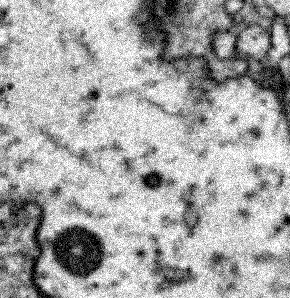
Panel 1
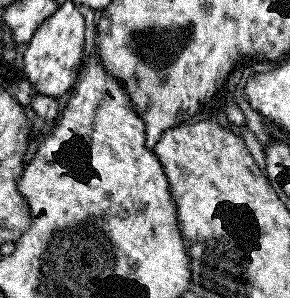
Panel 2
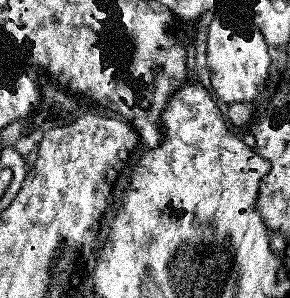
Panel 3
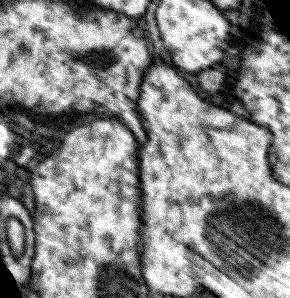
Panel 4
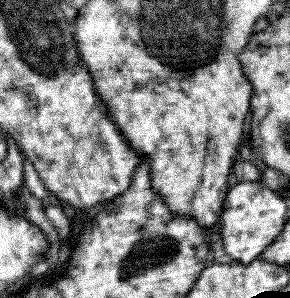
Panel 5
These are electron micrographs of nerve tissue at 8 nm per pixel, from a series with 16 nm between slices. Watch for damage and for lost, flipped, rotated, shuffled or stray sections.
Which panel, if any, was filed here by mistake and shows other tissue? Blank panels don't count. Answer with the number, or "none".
1

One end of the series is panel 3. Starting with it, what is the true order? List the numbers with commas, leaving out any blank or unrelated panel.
3, 4, 2, 5

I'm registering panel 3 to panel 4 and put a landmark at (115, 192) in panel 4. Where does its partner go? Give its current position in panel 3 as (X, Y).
(98, 170)

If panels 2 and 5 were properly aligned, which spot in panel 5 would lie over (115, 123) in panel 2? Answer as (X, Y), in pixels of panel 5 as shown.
(183, 174)

